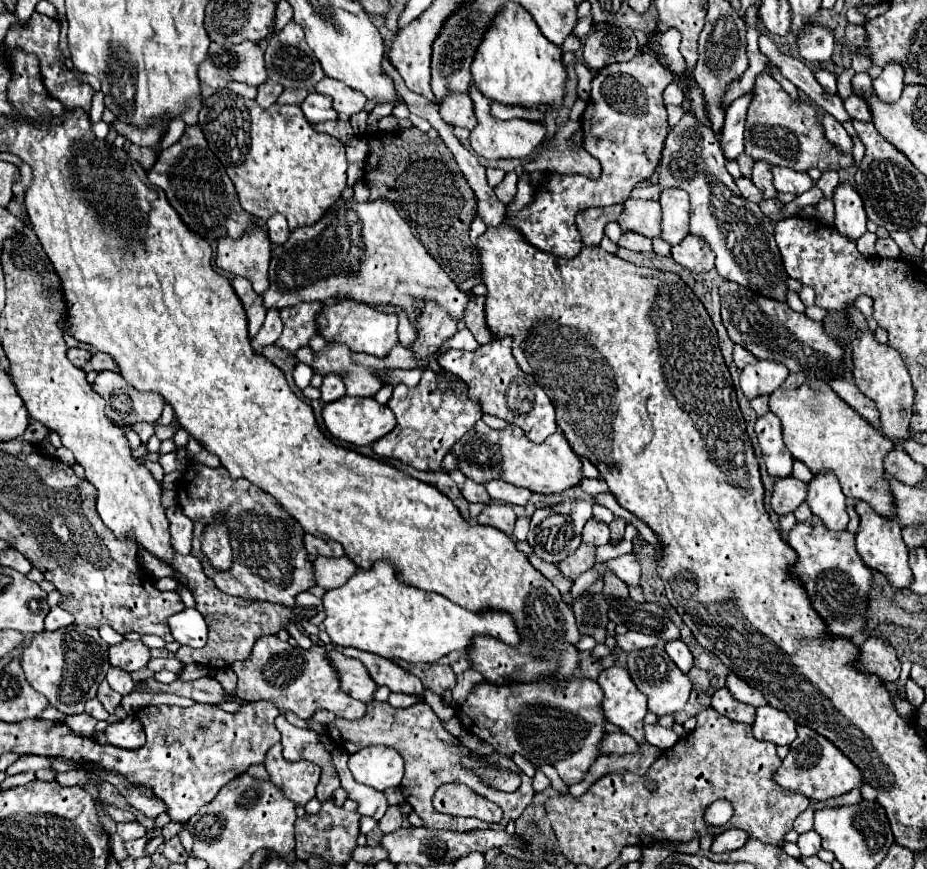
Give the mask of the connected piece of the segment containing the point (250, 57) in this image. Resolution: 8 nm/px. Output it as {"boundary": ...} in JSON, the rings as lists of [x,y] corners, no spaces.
{"boundary":[[[249,41],[239,45],[211,43],[207,59],[197,69],[197,77],[213,89],[223,89],[231,81],[243,81],[257,87],[267,81],[263,51]]]}

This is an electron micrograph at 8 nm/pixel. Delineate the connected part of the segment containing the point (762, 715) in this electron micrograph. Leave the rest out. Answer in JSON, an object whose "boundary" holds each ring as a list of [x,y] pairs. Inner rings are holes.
{"boundary":[[[771,705],[757,709],[757,719],[753,723],[753,733],[761,741],[769,741],[775,745],[791,745],[797,737],[795,721],[789,719],[787,713],[773,709]]]}

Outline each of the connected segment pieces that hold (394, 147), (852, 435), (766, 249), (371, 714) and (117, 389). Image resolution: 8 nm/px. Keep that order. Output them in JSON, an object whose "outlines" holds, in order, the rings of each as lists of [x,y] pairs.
{"outlines":[[[[417,127],[403,133],[375,133],[367,135],[369,155],[365,159],[365,183],[371,199],[383,197],[395,205],[403,219],[409,221],[413,235],[425,245],[429,255],[439,261],[441,269],[449,273],[451,281],[463,291],[471,293],[481,283],[479,253],[469,241],[469,225],[475,219],[475,193],[467,185],[465,175],[457,167],[453,153],[437,139],[429,139]]],[[[807,379],[799,389],[777,389],[771,393],[769,405],[781,419],[785,445],[797,461],[805,463],[813,475],[827,471],[835,473],[845,497],[869,503],[881,517],[895,517],[895,501],[883,469],[883,457],[895,449],[895,445],[869,427],[867,421],[845,405],[825,381]]],[[[685,109],[681,121],[669,129],[657,175],[657,185],[634,188],[630,197],[633,193],[634,199],[659,200],[663,189],[669,187],[687,191],[691,199],[689,229],[691,233],[703,237],[715,251],[715,267],[719,275],[765,297],[785,301],[785,281],[789,277],[783,269],[781,255],[773,237],[773,223],[763,215],[757,203],[751,205],[745,197],[741,197],[735,179],[725,169],[725,157],[717,139],[713,137],[711,127],[701,125],[701,121],[697,121],[689,109]]],[[[373,701],[367,707],[365,717],[357,719],[357,721],[347,721],[347,719],[335,719],[333,723],[327,725],[331,739],[335,741],[335,745],[343,747],[345,753],[355,753],[363,747],[369,745],[387,745],[397,749],[403,759],[405,759],[405,775],[401,781],[401,793],[405,797],[405,801],[413,807],[413,811],[425,821],[427,827],[431,829],[443,829],[447,827],[447,815],[441,815],[439,811],[435,811],[435,807],[431,805],[431,797],[437,791],[437,787],[441,787],[443,783],[467,783],[467,787],[471,787],[477,795],[497,803],[505,813],[519,809],[525,811],[525,807],[531,803],[533,799],[533,787],[531,787],[531,779],[515,765],[515,773],[521,773],[521,785],[515,793],[503,793],[497,789],[489,789],[485,791],[485,787],[479,783],[479,779],[475,775],[471,775],[469,771],[465,771],[461,767],[461,757],[471,755],[471,751],[451,733],[447,733],[439,721],[439,717],[433,713],[433,709],[427,703],[417,703],[413,707],[407,709],[395,709],[389,703],[379,703]]],[[[101,371],[93,381],[93,391],[105,399],[105,415],[109,417],[109,421],[121,427],[131,427],[139,421],[155,423],[155,419],[161,417],[161,411],[165,407],[165,399],[159,393],[141,393],[133,389],[133,385],[129,385],[117,371]]]]}

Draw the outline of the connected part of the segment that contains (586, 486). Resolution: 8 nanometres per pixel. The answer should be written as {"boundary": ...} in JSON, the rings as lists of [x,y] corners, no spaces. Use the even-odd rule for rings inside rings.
{"boundary":[[[583,479],[581,489],[583,489],[585,493],[589,493],[591,497],[595,497],[595,495],[599,495],[599,493],[607,493],[607,491],[609,491],[609,487],[607,487],[607,483],[605,483],[603,479]]]}

